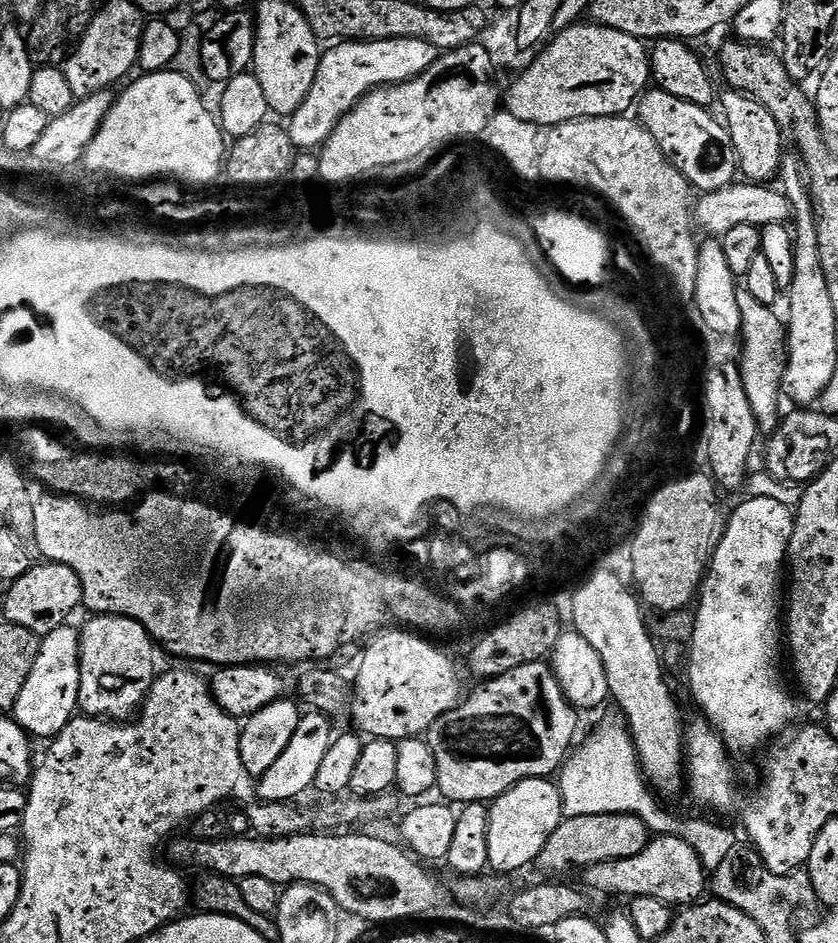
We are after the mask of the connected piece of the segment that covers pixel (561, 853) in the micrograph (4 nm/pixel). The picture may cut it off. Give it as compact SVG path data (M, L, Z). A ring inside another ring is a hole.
M590 814L589 816L569 816L560 823L558 830L546 842L538 861L538 868L549 872L552 878L568 878L571 872L583 873L585 868L598 866L598 862L610 862L618 858L634 858L634 854L642 854L646 850L650 833L642 818L630 814Z

